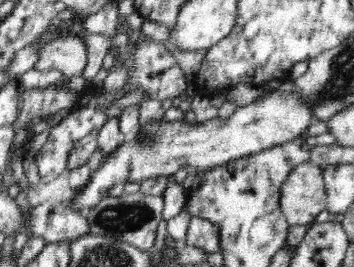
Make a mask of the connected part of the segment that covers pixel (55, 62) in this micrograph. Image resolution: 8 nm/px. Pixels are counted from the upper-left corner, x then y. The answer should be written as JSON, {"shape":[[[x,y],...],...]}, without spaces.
{"shape":[[[46,35],[41,39],[43,46],[39,50],[39,60],[34,69],[39,71],[58,70],[63,76],[75,77],[82,76],[85,66],[87,66],[87,47],[83,43],[82,36],[52,38]]]}

